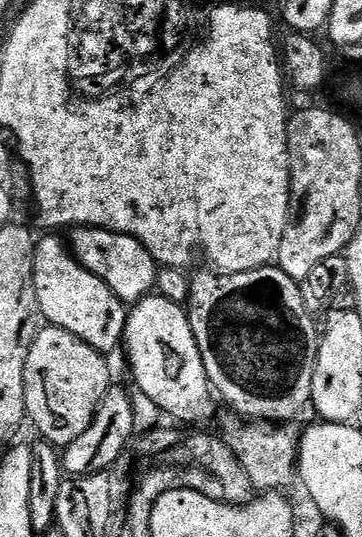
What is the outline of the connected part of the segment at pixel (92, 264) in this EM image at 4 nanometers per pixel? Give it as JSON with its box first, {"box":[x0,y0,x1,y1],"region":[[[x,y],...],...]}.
{"box":[68,226,160,303],"region":[[[75,226],[69,234],[68,245],[75,260],[88,268],[88,272],[100,276],[100,280],[104,280],[104,284],[108,284],[108,288],[112,288],[112,292],[122,302],[136,303],[157,287],[160,267],[148,248],[140,244],[140,240],[127,234],[115,234],[113,230],[99,226]]]}

